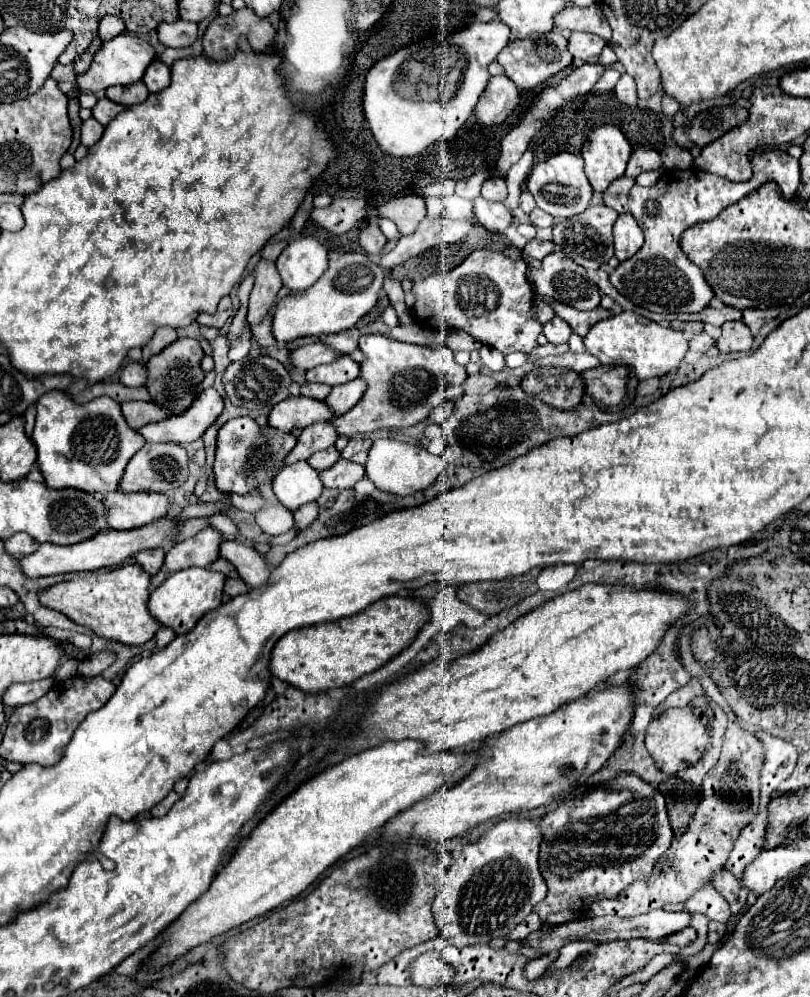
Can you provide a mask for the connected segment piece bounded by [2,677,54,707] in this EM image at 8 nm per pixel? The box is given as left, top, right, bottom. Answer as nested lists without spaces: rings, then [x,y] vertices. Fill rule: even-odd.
[[[42,679],[42,681],[34,681],[34,683],[14,683],[4,691],[4,705],[8,707],[20,707],[20,705],[28,705],[32,701],[38,701],[40,697],[44,697],[50,687],[54,685],[54,679]]]

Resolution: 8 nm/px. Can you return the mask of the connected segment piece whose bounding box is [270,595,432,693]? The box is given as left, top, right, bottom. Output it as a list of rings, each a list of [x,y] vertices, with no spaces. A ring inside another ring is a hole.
[[[392,595],[376,601],[354,617],[302,627],[296,629],[296,635],[284,635],[272,651],[270,671],[274,677],[306,693],[324,693],[334,687],[346,687],[380,669],[400,651],[410,647],[422,625],[430,619],[432,611],[424,601]]]

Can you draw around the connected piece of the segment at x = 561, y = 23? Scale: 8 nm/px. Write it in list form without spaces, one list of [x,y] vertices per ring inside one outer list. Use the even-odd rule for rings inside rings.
[[[568,5],[566,9],[562,9],[556,15],[554,23],[562,29],[568,29],[568,31],[586,31],[586,33],[600,35],[606,43],[612,37],[612,29],[610,29],[610,25],[598,5],[590,5],[590,7]]]

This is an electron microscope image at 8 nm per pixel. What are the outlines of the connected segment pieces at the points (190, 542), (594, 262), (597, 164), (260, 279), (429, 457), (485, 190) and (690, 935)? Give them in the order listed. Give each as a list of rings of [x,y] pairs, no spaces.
[[[204,529],[190,539],[174,543],[164,559],[168,571],[182,571],[188,567],[210,567],[218,559],[222,535],[216,529]]]
[[[606,205],[588,207],[584,213],[576,215],[576,217],[562,219],[560,223],[556,223],[552,241],[562,247],[566,257],[570,257],[572,261],[576,261],[578,265],[582,265],[588,271],[596,271],[600,265],[608,263],[608,259],[614,255],[614,249],[612,249],[612,225],[614,225],[616,217],[618,217],[618,213],[614,209],[610,209],[610,207],[606,207]]]
[[[598,125],[588,131],[582,157],[594,191],[608,189],[614,179],[624,175],[630,151],[628,139],[616,125]]]
[[[258,261],[254,267],[254,289],[250,295],[250,305],[248,305],[248,323],[258,325],[270,311],[270,307],[276,301],[276,295],[282,287],[282,279],[276,271],[276,265],[270,261]]]
[[[378,439],[372,443],[370,451],[368,451],[368,461],[366,461],[366,477],[380,489],[386,493],[394,493],[394,495],[412,495],[416,491],[426,489],[428,485],[432,485],[446,469],[446,459],[432,455],[430,451],[410,445],[410,443],[402,443],[396,439]]]
[[[490,177],[482,185],[482,197],[486,201],[504,201],[508,195],[506,181],[502,177]]]
[[[688,927],[688,929],[682,929],[680,933],[674,933],[672,937],[666,937],[666,943],[678,945],[678,947],[688,947],[696,937],[698,937],[696,935],[696,929],[694,927]]]

